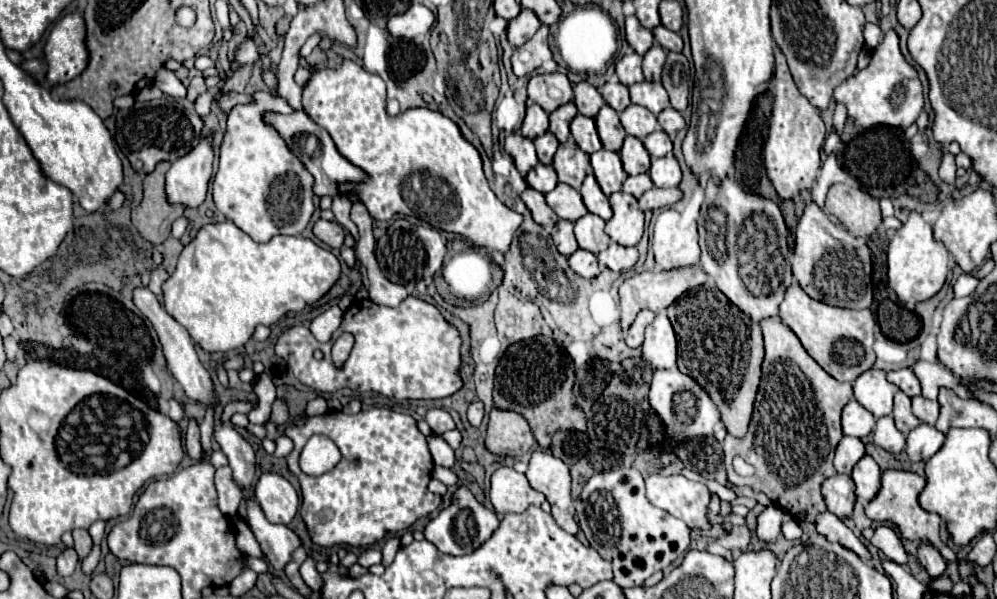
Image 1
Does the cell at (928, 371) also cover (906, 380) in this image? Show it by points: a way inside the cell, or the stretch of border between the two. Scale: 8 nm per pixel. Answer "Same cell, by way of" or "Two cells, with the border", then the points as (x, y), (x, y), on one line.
Two cells, with the border (911, 368), (911, 370), (913, 370), (915, 376), (917, 376), (919, 382), (921, 383), (921, 395)

